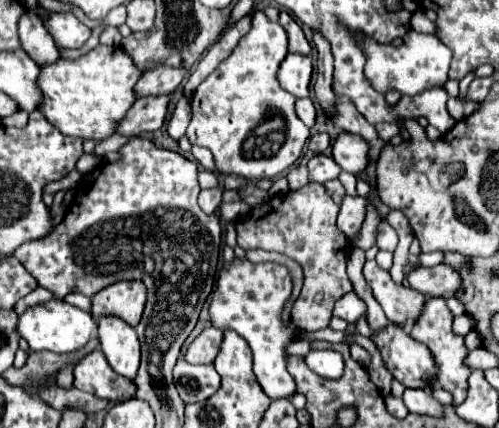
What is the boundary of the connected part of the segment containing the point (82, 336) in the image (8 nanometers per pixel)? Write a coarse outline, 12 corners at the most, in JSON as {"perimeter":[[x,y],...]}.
{"perimeter":[[62,299],[28,307],[18,333],[32,351],[70,353],[96,321]]}

